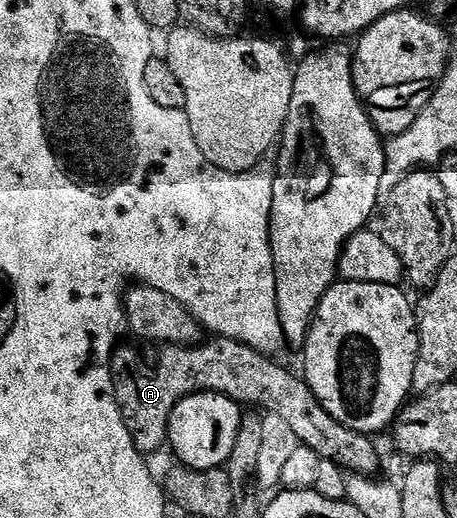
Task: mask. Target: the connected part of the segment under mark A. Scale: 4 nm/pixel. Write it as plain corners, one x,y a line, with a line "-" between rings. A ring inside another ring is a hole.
217,337
216,339
209,340
213,341
207,342
206,345
197,343
192,347
187,345
166,345
164,347
158,348
160,350
158,351
157,358
155,358
154,361
148,361
148,359
145,358
144,355
141,354
137,349
124,349
124,347
121,347
118,348
116,352
114,352
111,364
113,366
113,379
115,382
115,388
117,390
117,405
121,408
121,414
125,420
127,431
131,431
131,439
135,443
135,447
138,449
138,451
140,451
140,453
143,455
150,455
149,453
155,452
156,449
161,449
163,447
166,448
167,442
169,440
169,420
171,419
171,411
175,411
175,407
178,405
178,403
180,403
180,401
182,401
184,397
190,397
192,393
224,393
225,396
230,397
233,401
237,402
237,404
242,407
257,407
253,405
262,405
262,410
264,410
266,414
274,413
275,415
279,415
280,418
284,418
285,422
288,422
292,430
295,431
295,435
298,436
300,444
315,450
315,452
317,452
318,458
327,461
334,461
334,463
336,465
340,465
342,469
346,471
352,471
357,475
376,474
377,449
375,446
373,446
374,438
364,433
360,433
359,431
351,431
347,427
338,425
337,421
331,415
327,415
327,411
322,407
321,404
318,403
317,396
310,391
308,383
305,382
305,380
303,380
300,376
298,376
298,374
296,377
296,375
293,374
291,370
284,369
284,367
281,365
276,365
276,363
273,362
276,360
274,360
272,356
260,353
258,349
247,347
243,343
233,341
229,337

